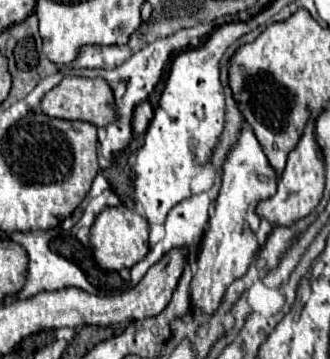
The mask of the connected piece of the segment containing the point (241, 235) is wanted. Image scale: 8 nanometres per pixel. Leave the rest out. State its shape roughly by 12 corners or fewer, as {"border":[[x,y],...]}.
{"border":[[249,124],[223,166],[191,300],[211,316],[259,250],[277,190]]}

